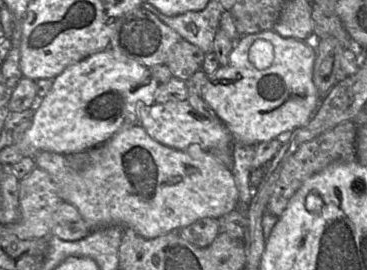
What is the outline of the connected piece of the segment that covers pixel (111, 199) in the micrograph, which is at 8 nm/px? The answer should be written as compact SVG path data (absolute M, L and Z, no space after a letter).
M135 124L86 150L91 161L84 169L72 168L65 154L51 151L38 152L34 162L49 173L60 198L74 205L91 229L120 225L132 228L145 239L152 239L170 231L179 231L202 218L219 219L237 207L239 193L232 171L198 144L177 150L157 142L141 125Z

